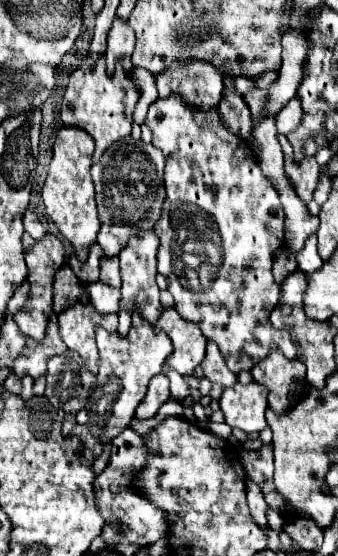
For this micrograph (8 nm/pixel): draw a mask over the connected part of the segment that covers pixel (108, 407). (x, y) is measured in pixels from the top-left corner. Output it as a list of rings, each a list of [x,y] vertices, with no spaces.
[[[134,313],[132,327],[126,337],[120,337],[120,333],[108,333],[104,327],[96,327],[96,343],[100,351],[100,369],[86,407],[82,409],[82,413],[86,413],[86,421],[80,421],[80,415],[76,421],[86,425],[96,439],[108,443],[130,425],[134,409],[146,395],[150,379],[162,371],[162,363],[172,353],[172,341],[164,331],[158,331]]]

